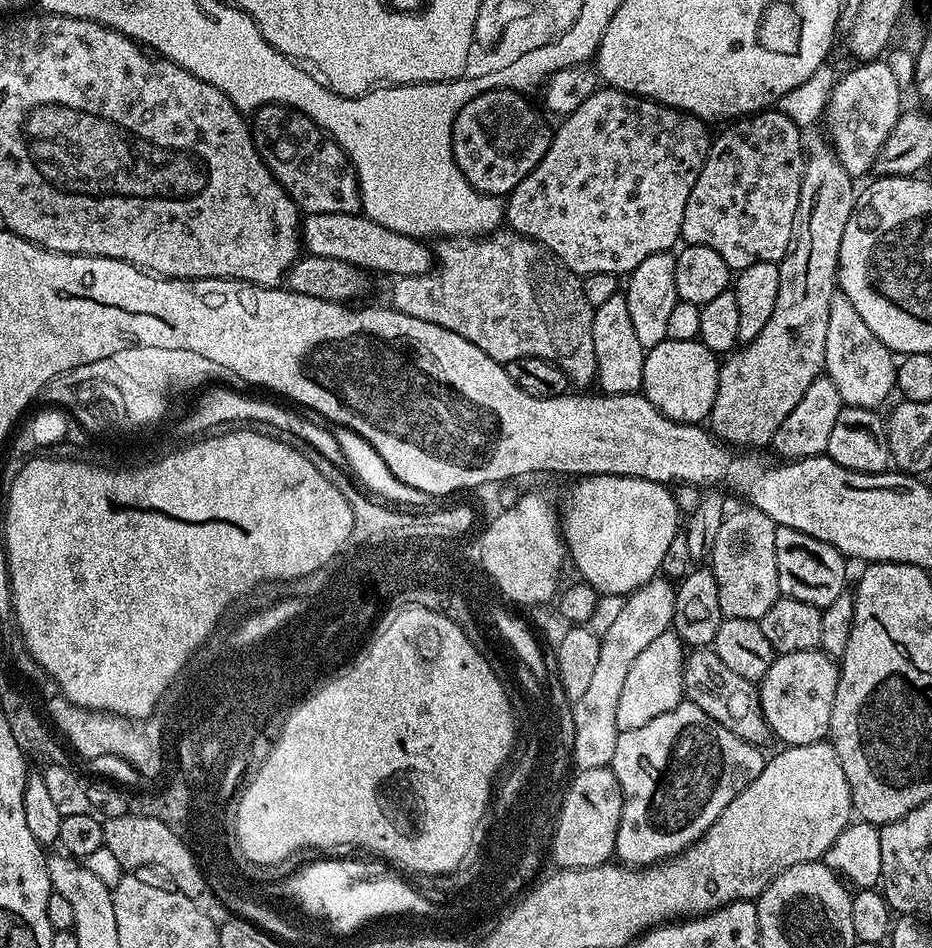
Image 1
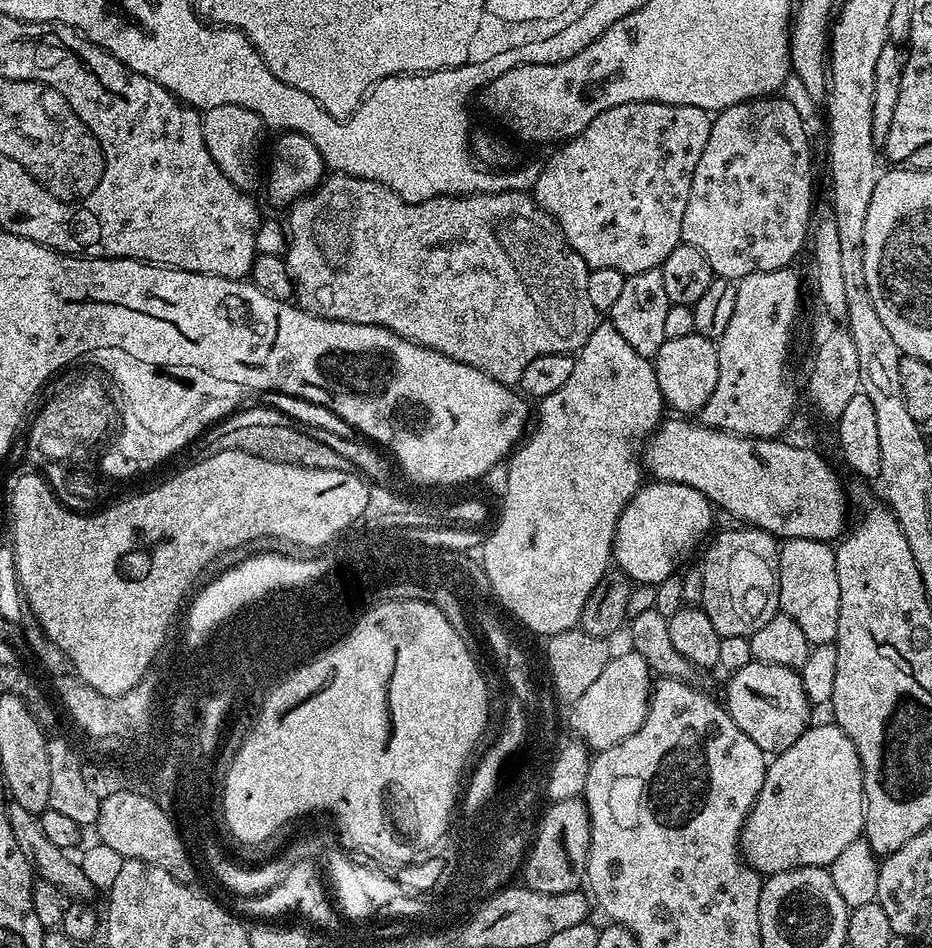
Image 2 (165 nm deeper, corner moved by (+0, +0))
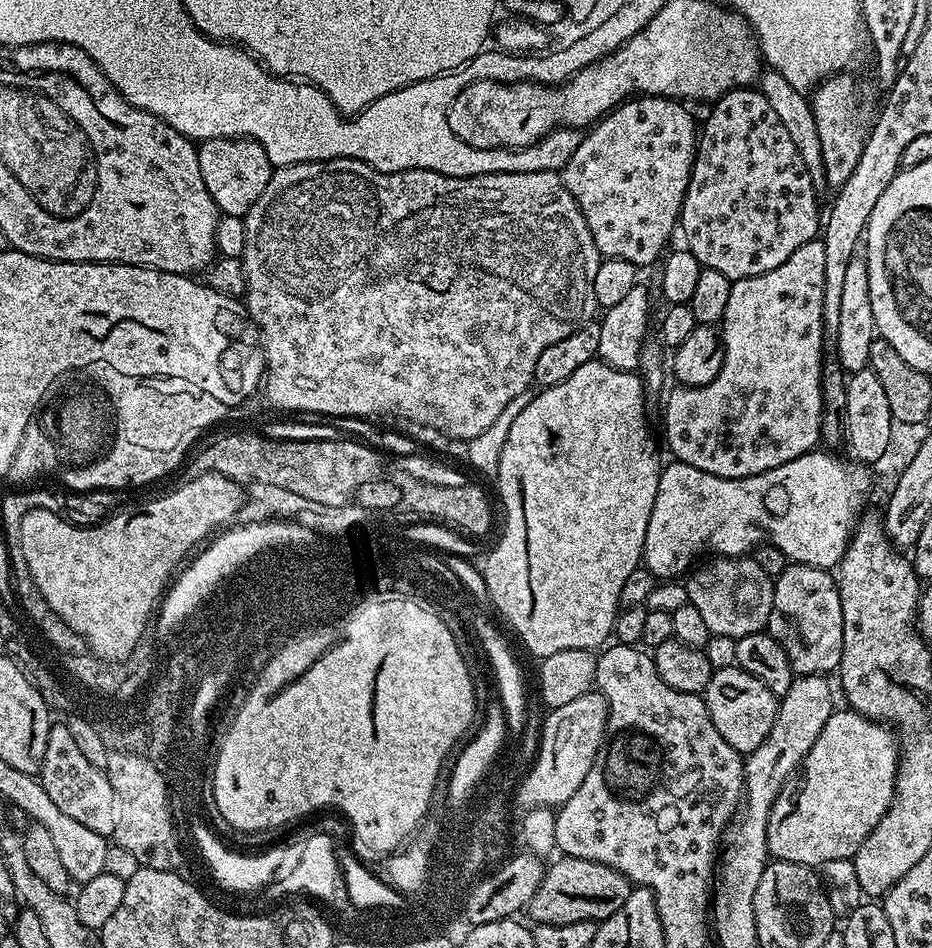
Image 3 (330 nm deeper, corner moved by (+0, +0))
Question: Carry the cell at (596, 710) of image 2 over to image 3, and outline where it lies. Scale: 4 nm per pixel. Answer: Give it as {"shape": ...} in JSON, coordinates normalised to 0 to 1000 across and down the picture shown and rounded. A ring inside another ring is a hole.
{"shape":[[[636,728],[624,732],[624,736],[616,736],[608,745],[591,748],[587,754],[577,784],[578,809],[571,815],[570,823],[560,828],[559,843],[574,852],[597,854],[616,842],[616,833],[620,833],[624,821],[633,816],[633,808],[639,803],[652,770],[652,739]]]}

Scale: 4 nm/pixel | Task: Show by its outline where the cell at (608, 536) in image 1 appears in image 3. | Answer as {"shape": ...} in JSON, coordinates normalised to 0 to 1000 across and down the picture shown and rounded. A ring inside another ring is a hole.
{"shape":[[[880,476],[866,477],[839,492],[830,492],[830,496],[800,504],[775,504],[758,500],[758,496],[749,496],[749,492],[714,488],[706,508],[706,525],[702,525],[702,538],[697,538],[697,555],[693,555],[690,598],[709,613],[724,613],[744,598],[742,590],[750,582],[764,582],[760,584],[769,588],[797,588],[817,573],[817,561],[824,565],[823,573],[839,580],[849,594],[896,600],[908,584],[910,571],[914,569],[914,559],[924,539],[923,520],[927,521],[931,514],[936,515],[938,506],[928,491],[909,484],[900,485],[888,477]]]}

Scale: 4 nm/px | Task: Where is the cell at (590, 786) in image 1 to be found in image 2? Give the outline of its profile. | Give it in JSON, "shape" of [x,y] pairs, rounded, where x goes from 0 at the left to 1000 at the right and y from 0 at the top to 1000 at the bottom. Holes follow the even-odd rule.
{"shape":[[[626,843],[593,844],[583,853],[574,886],[562,909],[560,928],[574,941],[617,941],[628,931],[633,897],[633,863]]]}

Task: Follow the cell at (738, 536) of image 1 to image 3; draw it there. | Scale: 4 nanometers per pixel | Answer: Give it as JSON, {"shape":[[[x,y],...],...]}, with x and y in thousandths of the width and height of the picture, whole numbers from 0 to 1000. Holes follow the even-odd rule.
{"shape":[[[805,586],[767,588],[751,599],[746,598],[735,613],[738,635],[749,643],[756,653],[761,670],[794,674],[802,669],[819,666],[824,658],[825,649],[829,645],[829,611],[821,605],[811,591]]]}

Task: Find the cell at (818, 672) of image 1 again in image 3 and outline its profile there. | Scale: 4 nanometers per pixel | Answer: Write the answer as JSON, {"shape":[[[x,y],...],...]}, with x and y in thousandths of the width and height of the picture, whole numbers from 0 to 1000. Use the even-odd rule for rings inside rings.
{"shape":[[[789,703],[767,706],[753,733],[770,774],[775,774],[788,791],[802,795],[813,791],[813,787],[822,783],[822,774],[826,774],[826,766],[830,766],[835,736],[822,728],[809,711],[800,711],[800,707]]]}

